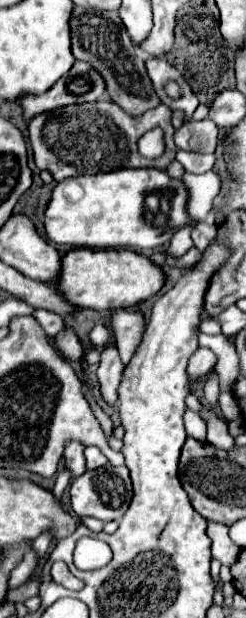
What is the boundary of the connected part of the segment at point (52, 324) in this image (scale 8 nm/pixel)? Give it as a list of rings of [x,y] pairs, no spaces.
[[[37,309],[33,315],[35,315],[35,319],[41,323],[43,331],[45,331],[49,337],[55,337],[59,331],[63,331],[63,329],[65,329],[63,319],[61,319],[59,315],[55,315],[55,313],[47,313],[47,311]]]

